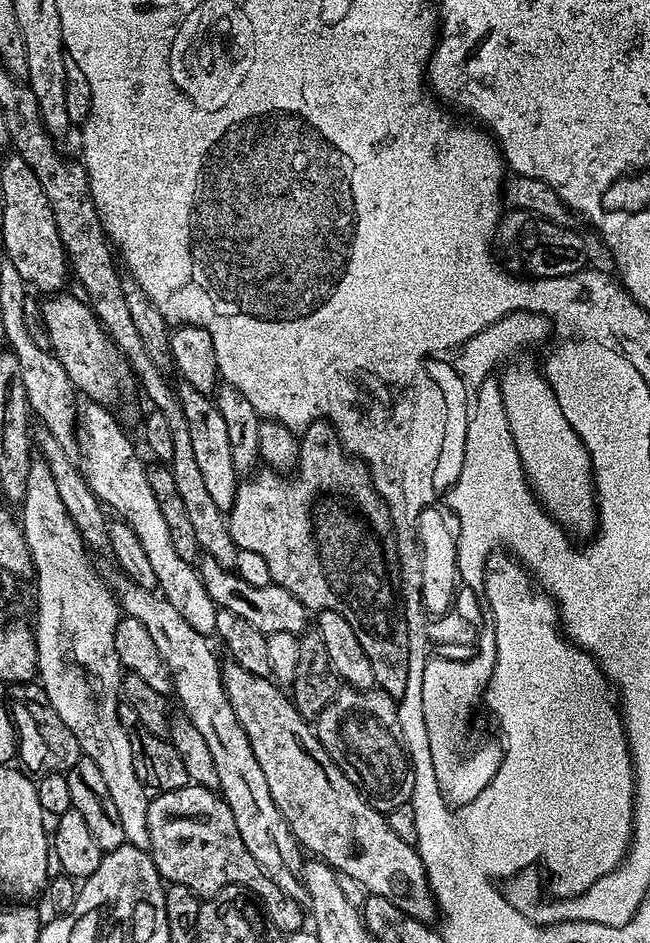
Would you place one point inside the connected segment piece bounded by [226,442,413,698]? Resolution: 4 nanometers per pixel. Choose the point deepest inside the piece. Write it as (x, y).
(327, 536)

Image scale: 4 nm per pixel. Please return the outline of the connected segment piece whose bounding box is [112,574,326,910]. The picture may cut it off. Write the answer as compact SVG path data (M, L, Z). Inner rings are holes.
M123 574L112 582L112 589L121 611L138 618L146 626L159 656L166 662L172 675L173 693L180 700L183 715L194 723L213 755L218 773L218 790L230 806L246 850L272 884L295 898L306 910L310 909L312 888L308 888L308 876L304 876L304 872L316 872L316 868L323 868L326 863L316 858L304 860L306 856L303 849L294 838L289 824L282 818L281 811L274 806L262 766L258 765L246 732L230 705L221 678L222 664L218 662L207 635L194 630L161 593L138 586Z

